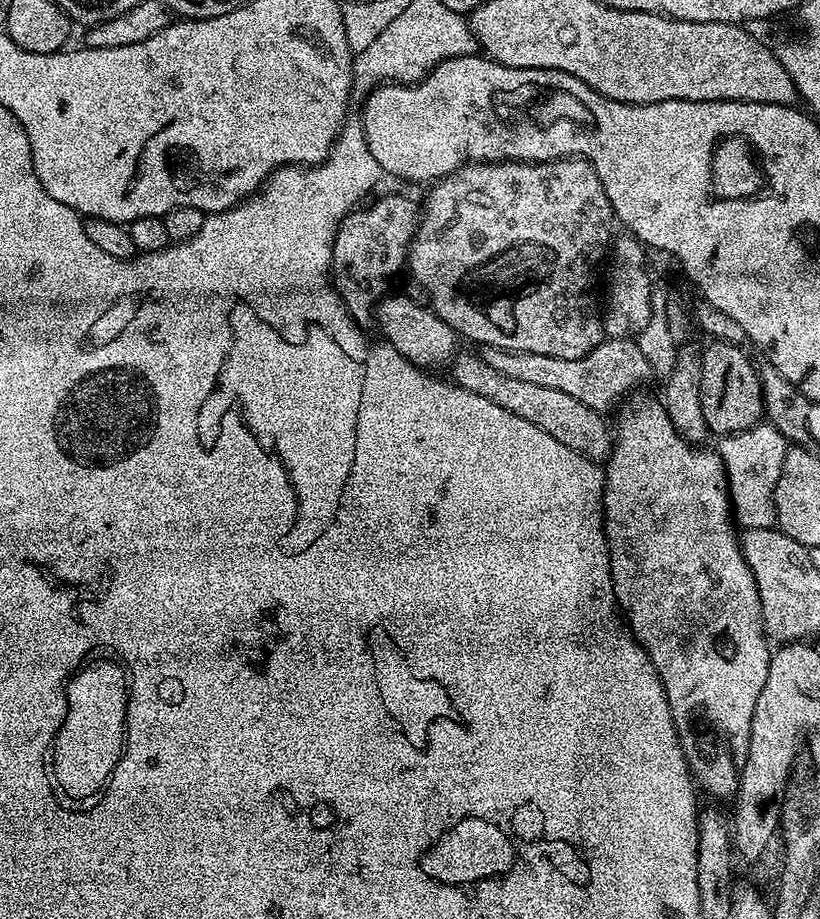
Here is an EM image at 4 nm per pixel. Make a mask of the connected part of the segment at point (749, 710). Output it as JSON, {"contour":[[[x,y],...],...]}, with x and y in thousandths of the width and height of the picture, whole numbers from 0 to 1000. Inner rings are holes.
{"contour":[[[779,431],[770,432],[755,441],[756,454],[752,455],[751,461],[749,457],[746,490],[741,493],[739,508],[735,510],[737,584],[741,591],[741,606],[751,656],[771,693],[774,694],[776,700],[785,704],[785,709],[793,716],[793,720],[798,720],[798,729],[802,729],[845,850],[854,857],[859,856],[866,865],[874,866],[878,871],[891,872],[902,854],[902,836],[912,828],[915,786],[920,781],[920,764],[924,764],[924,755],[929,755],[929,746],[934,746],[934,733],[941,719],[941,709],[939,704],[937,705],[939,696],[933,691],[929,677],[924,638],[920,633],[920,625],[902,597],[902,584],[899,571],[895,569],[893,545],[888,538],[888,517],[877,491],[868,489],[867,492],[863,485],[840,483],[833,474],[827,472],[827,468],[822,468],[809,439],[801,432],[799,435],[795,431]]]}

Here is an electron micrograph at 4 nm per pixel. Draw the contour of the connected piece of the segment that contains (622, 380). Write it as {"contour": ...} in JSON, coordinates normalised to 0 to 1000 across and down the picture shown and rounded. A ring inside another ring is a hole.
{"contour":[[[738,368],[720,385],[710,390],[671,390],[671,385],[646,385],[645,383],[623,383],[616,379],[591,378],[588,383],[591,394],[602,398],[602,403],[618,407],[622,411],[633,411],[637,416],[648,416],[656,420],[671,420],[705,433],[710,442],[733,450],[750,445],[767,429],[774,428],[789,409],[796,408],[794,396],[788,394],[783,381],[778,381],[774,369]]]}

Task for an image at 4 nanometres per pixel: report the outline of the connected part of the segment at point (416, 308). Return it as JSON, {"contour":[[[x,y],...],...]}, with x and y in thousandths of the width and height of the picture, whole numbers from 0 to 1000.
{"contour":[[[488,318],[478,321],[470,321],[456,337],[459,351],[461,350],[468,363],[467,369],[502,396],[516,400],[530,400],[529,398],[539,395],[543,397],[555,384],[555,374],[559,373],[551,356],[539,350],[526,334],[507,330]]]}

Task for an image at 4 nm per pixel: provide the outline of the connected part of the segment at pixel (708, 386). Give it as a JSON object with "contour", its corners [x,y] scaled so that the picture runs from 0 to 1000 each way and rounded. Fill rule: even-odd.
{"contour":[[[884,370],[865,373],[863,380],[857,380],[854,390],[854,432],[856,433],[856,455],[861,455],[865,471],[874,476],[894,474],[896,470],[915,468],[921,461],[928,460],[932,447],[932,430],[927,419],[927,406],[923,397],[906,382],[904,375],[888,374]]]}

